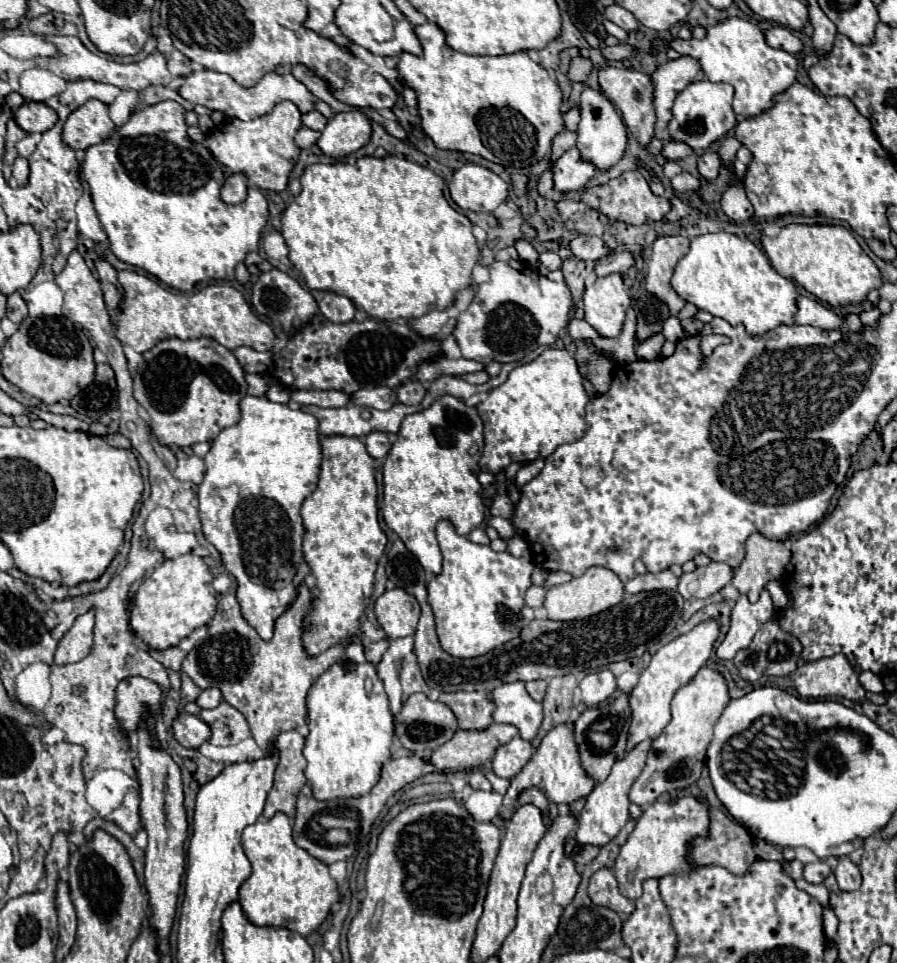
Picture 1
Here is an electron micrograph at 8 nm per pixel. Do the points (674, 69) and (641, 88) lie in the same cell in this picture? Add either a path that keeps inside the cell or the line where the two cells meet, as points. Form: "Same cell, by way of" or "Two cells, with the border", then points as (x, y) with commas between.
Two cells, with the border (650, 75), (651, 82), (653, 83), (653, 106), (656, 114), (654, 137)

